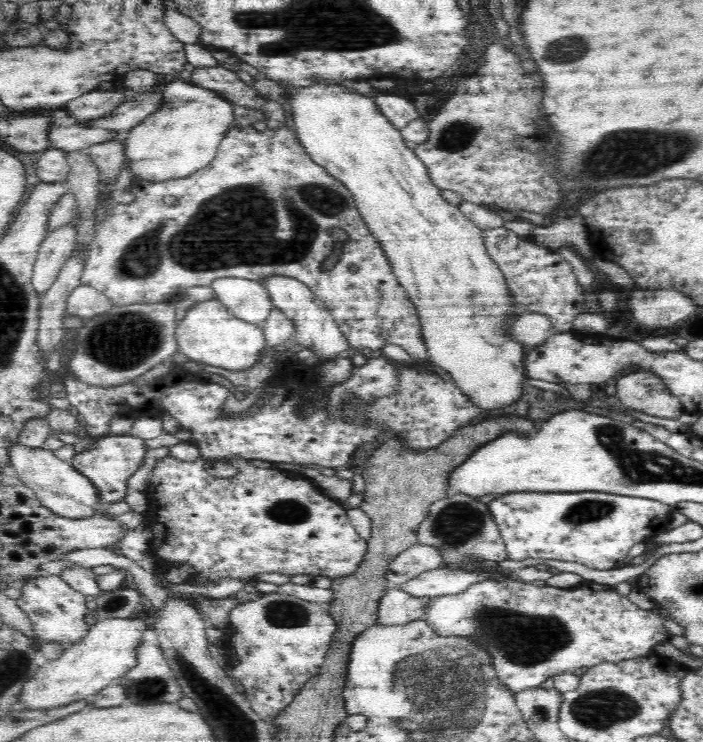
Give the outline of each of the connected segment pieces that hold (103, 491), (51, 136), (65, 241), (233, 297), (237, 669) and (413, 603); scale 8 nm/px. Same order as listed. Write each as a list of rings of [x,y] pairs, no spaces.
[[[108,434],[94,444],[86,446],[81,452],[76,453],[72,458],[71,465],[96,485],[103,504],[125,501],[129,491],[126,482],[140,468],[144,460],[147,447],[144,442],[143,439],[129,434],[122,436]]]
[[[54,123],[48,128],[48,140],[52,146],[66,152],[86,150],[92,144],[108,142],[112,138],[125,138],[125,130],[106,130],[103,128],[82,127],[82,125],[58,126]]]
[[[68,223],[59,229],[50,231],[45,236],[35,260],[32,285],[41,296],[52,286],[65,260],[77,246],[76,223]]]
[[[218,278],[211,283],[215,292],[215,299],[227,308],[227,311],[240,320],[248,323],[264,324],[270,316],[270,310],[275,308],[269,292],[263,287],[262,282],[244,278]]]
[[[279,591],[242,602],[230,612],[229,620],[221,647],[226,648],[229,676],[244,686],[243,694],[252,710],[272,724],[322,666],[337,629],[336,621],[319,603]]]
[[[396,586],[388,587],[378,606],[378,625],[406,624],[426,612],[432,598],[412,596]]]

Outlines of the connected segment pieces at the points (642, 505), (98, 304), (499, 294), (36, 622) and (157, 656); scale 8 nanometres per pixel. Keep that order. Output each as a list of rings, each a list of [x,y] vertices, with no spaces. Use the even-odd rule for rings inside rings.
[[[510,492],[500,495],[488,504],[494,521],[497,522],[508,558],[542,558],[580,562],[596,570],[614,569],[638,542],[648,542],[664,531],[675,507],[648,498],[633,498],[607,492]]]
[[[88,285],[74,288],[67,298],[66,315],[80,316],[80,318],[94,318],[114,308],[114,303],[106,295]]]
[[[314,82],[306,88],[286,84],[283,88],[287,91],[298,140],[313,162],[324,167],[352,193],[358,212],[378,239],[394,276],[416,307],[430,363],[445,370],[462,394],[484,412],[518,401],[526,379],[524,350],[527,349],[510,340],[508,324],[522,309],[512,299],[506,277],[486,250],[483,230],[442,196],[430,180],[426,165],[404,145],[401,131],[378,110],[372,97],[350,92],[340,83]]]
[[[42,575],[30,579],[20,589],[21,596],[15,600],[16,604],[28,615],[32,629],[41,642],[58,642],[68,646],[87,635],[91,626],[84,618],[91,611],[90,604],[86,602],[86,596],[74,590],[61,575]]]
[[[142,642],[136,648],[136,660],[136,666],[118,680],[120,685],[134,686],[144,680],[168,680],[175,677],[158,645]]]

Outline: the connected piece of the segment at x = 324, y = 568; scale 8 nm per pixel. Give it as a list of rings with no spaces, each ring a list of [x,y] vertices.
[[[168,453],[166,457],[156,462],[148,480],[149,484],[146,494],[150,491],[154,492],[154,494],[160,494],[158,502],[164,507],[164,513],[156,510],[149,511],[145,515],[145,518],[148,520],[148,525],[152,527],[150,550],[154,552],[155,561],[159,563],[157,566],[158,572],[169,571],[174,567],[190,564],[192,569],[194,569],[194,574],[190,574],[190,578],[184,583],[210,584],[223,578],[255,579],[257,574],[268,574],[268,572],[278,572],[286,574],[289,577],[301,573],[323,576],[327,582],[331,578],[336,578],[336,576],[350,576],[352,572],[357,570],[366,554],[368,543],[367,540],[358,535],[358,532],[356,532],[348,519],[347,510],[343,506],[336,504],[335,500],[327,497],[325,493],[321,493],[308,478],[304,478],[301,475],[286,474],[286,472],[280,472],[277,469],[259,468],[252,465],[250,460],[246,459],[234,459],[230,461],[237,468],[237,473],[234,476],[226,478],[218,478],[206,472],[206,459],[200,456],[196,460],[192,460],[192,462],[184,462],[183,460],[172,458]]]

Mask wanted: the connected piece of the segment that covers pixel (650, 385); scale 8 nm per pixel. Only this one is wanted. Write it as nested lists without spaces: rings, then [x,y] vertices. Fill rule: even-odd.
[[[638,371],[620,375],[613,382],[617,391],[615,396],[628,409],[670,419],[686,412],[682,402],[666,389],[660,376]]]

